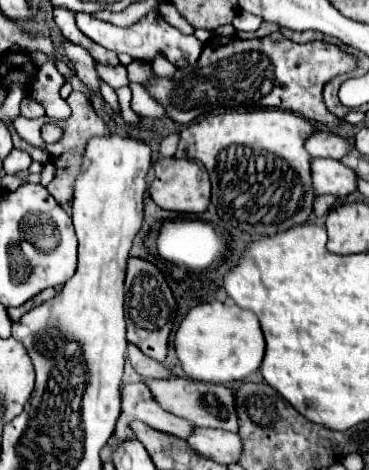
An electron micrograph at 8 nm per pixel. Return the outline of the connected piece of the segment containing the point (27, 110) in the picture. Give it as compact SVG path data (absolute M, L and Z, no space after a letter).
M25 97L21 101L21 115L35 119L35 117L43 117L45 115L45 109L37 101L33 101L31 97Z

